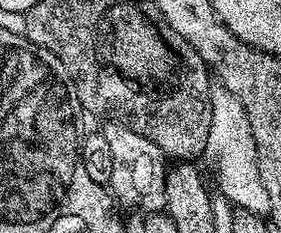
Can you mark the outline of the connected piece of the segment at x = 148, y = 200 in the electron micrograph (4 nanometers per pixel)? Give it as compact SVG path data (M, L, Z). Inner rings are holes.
M108 122L102 131L106 142L110 145L110 155L114 161L114 174L110 192L121 205L137 204L140 210L160 210L166 204L166 157L164 151L150 138L142 138L134 130L124 124Z

